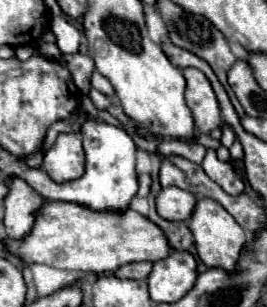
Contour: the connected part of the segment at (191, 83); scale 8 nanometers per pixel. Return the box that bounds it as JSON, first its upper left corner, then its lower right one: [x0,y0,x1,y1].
[182,67,222,131]

